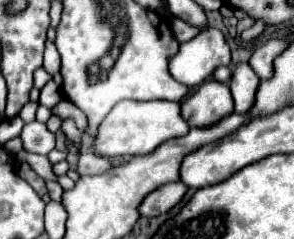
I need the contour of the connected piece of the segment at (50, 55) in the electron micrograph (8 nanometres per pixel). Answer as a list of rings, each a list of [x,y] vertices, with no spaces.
[[[47,41],[47,45],[45,45],[45,61],[43,61],[43,67],[45,67],[51,75],[59,73],[59,69],[61,69],[61,59],[59,59],[59,53],[57,53],[53,41]]]

